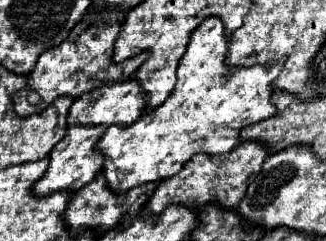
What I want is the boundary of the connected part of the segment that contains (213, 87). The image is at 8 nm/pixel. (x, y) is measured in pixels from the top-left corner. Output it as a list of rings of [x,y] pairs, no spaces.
[[[207,16],[201,20],[199,28],[191,32],[189,44],[185,54],[179,60],[177,68],[177,84],[169,98],[145,112],[139,120],[135,120],[129,126],[111,126],[107,128],[103,140],[99,142],[99,148],[103,148],[103,156],[107,156],[103,164],[103,174],[107,178],[107,184],[115,192],[125,192],[133,186],[141,186],[153,180],[163,180],[173,174],[177,174],[185,162],[189,162],[195,154],[227,154],[233,148],[241,144],[241,130],[249,124],[255,124],[259,120],[267,120],[275,116],[277,108],[271,102],[271,82],[279,76],[283,70],[283,64],[287,56],[273,64],[257,64],[257,66],[231,66],[227,64],[227,50],[229,50],[229,38],[225,34],[225,26],[217,16]]]

